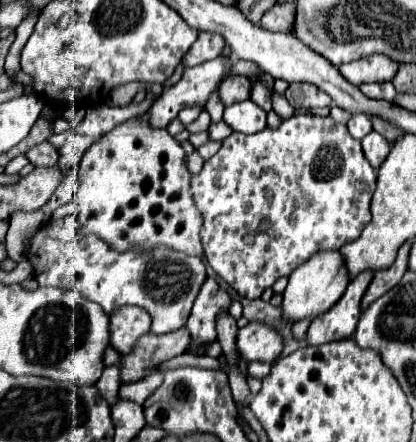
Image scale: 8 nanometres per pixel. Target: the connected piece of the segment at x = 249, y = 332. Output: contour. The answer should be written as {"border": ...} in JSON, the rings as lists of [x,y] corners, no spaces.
{"border":[[[252,321],[238,329],[238,349],[246,361],[274,363],[284,349],[282,335],[262,321]]]}

